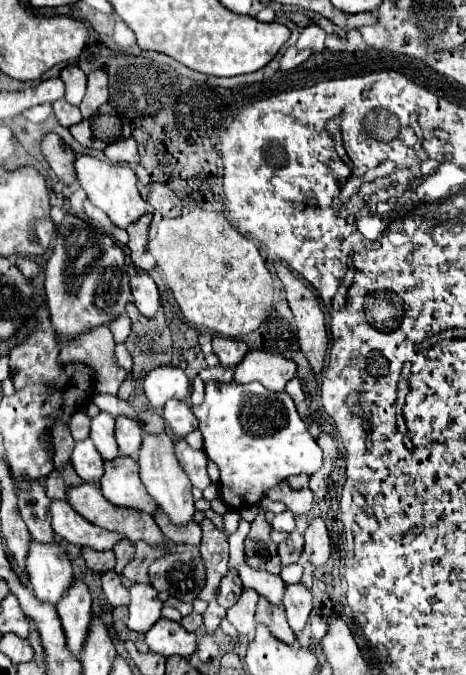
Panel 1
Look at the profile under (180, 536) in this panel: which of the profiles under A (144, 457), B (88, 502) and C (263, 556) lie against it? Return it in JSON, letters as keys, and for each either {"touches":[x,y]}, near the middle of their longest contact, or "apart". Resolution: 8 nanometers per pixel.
{"A":{"touches":[171,521]},"B":{"touches":[160,529]},"C":"apart"}

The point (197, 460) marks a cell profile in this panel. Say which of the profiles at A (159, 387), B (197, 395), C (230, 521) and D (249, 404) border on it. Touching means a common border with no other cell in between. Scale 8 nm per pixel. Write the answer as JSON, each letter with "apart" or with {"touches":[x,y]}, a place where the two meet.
{"A":"apart","B":"apart","C":"apart","D":{"touches":[206,455]}}

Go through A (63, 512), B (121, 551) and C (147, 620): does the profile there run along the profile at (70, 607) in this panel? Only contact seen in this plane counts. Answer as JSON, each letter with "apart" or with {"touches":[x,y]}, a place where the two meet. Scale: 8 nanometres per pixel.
{"A":"apart","B":"apart","C":"apart"}

